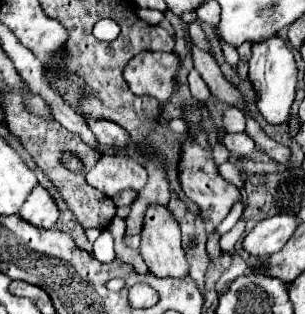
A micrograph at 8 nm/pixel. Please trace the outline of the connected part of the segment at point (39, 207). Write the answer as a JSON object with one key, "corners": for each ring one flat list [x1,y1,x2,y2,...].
{"corners":[[42,184,34,186,34,190,30,192,26,204,20,210,20,216,26,222,30,222,30,224,34,224,38,228,46,228,46,230,56,224,58,214,60,212,58,212,56,202,52,200,50,192]]}

